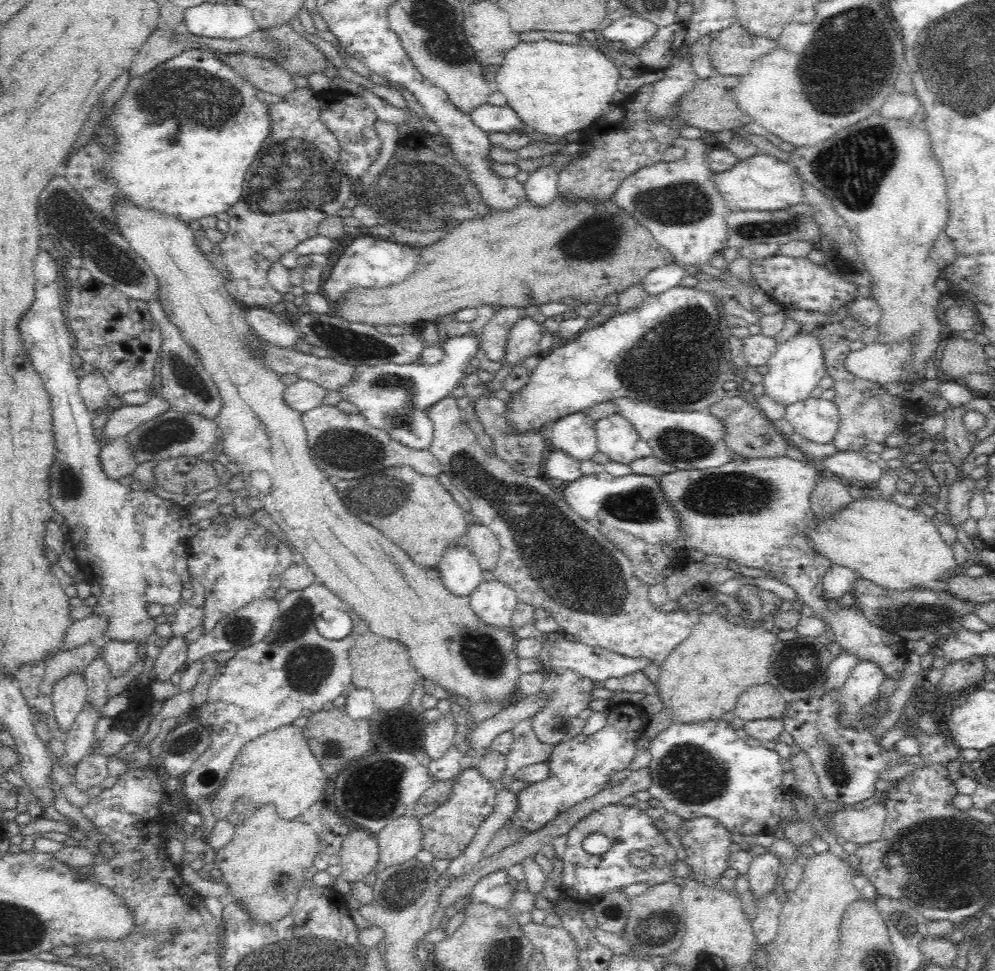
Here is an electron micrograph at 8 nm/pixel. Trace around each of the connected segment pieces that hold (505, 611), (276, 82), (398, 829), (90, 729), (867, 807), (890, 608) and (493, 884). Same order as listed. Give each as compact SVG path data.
M495 578L483 581L469 594L474 614L488 626L511 628L511 618L518 604L515 590Z
M246 53L215 55L257 90L284 96L296 88L295 76L268 58Z
M412 813L391 821L381 832L375 834L378 841L378 862L373 873L367 874L365 883L374 884L375 875L385 868L412 860L421 850L422 827Z
M85 703L83 710L78 714L74 726L67 732L65 741L65 756L57 757L60 766L65 770L70 766L76 766L89 754L94 747L94 728L101 719L101 713L94 711L90 703Z
M870 803L853 806L831 814L834 835L844 838L845 842L865 845L877 841L886 823L887 811L882 803Z
M857 577L849 588L853 592L855 601L853 606L868 622L872 622L880 628L887 629L891 633L902 637L908 644L912 644L921 638L929 638L937 635L937 630L942 625L951 622L960 622L964 614L972 614L978 604L972 604L967 600L958 600L957 596L948 594L945 590L930 590L926 587L917 589L899 590L878 586L862 577Z
M496 870L496 872L486 874L484 878L480 878L480 881L476 882L470 897L475 902L501 908L513 914L513 910L509 908L509 902L514 890L507 885L508 877L510 876L507 870Z

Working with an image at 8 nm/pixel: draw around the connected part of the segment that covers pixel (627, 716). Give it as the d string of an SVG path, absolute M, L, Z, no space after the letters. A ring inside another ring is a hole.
M639 704L614 705L607 714L606 726L602 730L592 736L580 734L554 746L550 758L545 761L549 775L544 780L528 783L526 788L517 792L518 808L510 818L510 824L524 828L526 834L535 832L573 808L574 804L604 790L610 776L620 770L626 770L632 763L636 753L636 740L642 737L648 721L649 715Z

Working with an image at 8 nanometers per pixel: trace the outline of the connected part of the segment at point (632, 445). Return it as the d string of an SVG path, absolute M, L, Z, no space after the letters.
M618 413L597 420L594 428L597 449L611 461L630 464L636 458L652 455L651 446L640 438L630 421Z

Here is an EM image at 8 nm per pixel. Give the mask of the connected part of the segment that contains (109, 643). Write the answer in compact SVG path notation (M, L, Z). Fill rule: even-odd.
M107 639L100 644L102 658L107 662L108 669L110 669L114 679L126 674L126 671L138 662L138 644L135 642Z

